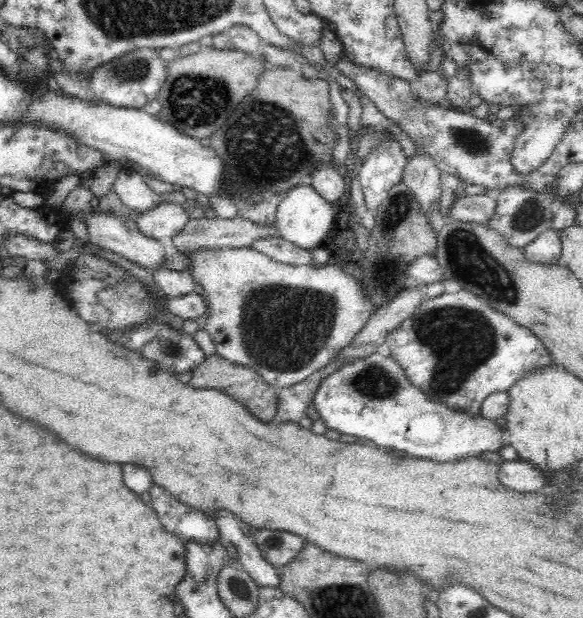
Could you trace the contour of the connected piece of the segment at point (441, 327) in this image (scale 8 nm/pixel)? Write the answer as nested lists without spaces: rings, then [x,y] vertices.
[[[465,289],[459,290],[457,293],[453,294],[443,292],[436,298],[426,298],[423,303],[421,303],[421,307],[413,313],[413,317],[409,317],[409,319],[403,321],[397,329],[389,333],[386,343],[391,350],[391,357],[401,366],[401,370],[403,370],[403,374],[405,374],[405,378],[409,380],[411,386],[415,386],[415,388],[421,390],[421,393],[425,394],[429,400],[437,402],[437,404],[441,404],[445,406],[445,408],[453,410],[453,412],[466,413],[474,417],[482,415],[483,401],[485,401],[489,395],[508,393],[519,381],[529,378],[530,376],[535,376],[536,374],[541,374],[554,365],[551,352],[549,352],[545,344],[541,342],[541,338],[538,338],[529,328],[519,325],[512,317],[493,309],[486,299]]]

